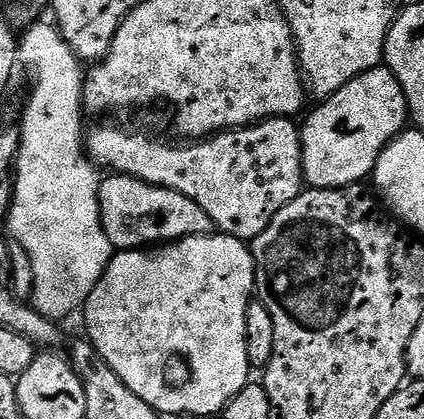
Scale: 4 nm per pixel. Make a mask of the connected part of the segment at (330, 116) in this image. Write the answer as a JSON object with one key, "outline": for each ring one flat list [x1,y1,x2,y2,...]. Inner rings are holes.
{"outline":[[379,66,352,78,348,86,336,90,336,94,325,97,322,104,301,125,302,133,302,169,306,175,305,183,310,188,349,188,363,183,362,179,373,173,380,154,390,141,395,140,408,124,406,95,393,72,385,66]]}

